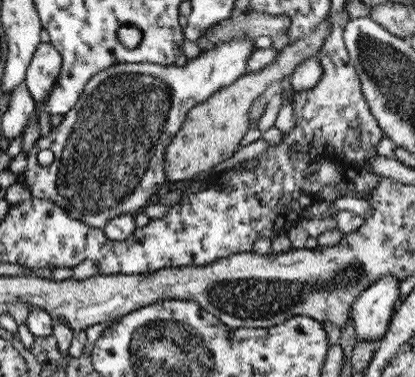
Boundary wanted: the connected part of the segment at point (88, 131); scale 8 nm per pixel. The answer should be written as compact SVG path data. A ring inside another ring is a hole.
M237 37L221 45L211 45L196 58L186 60L185 65L123 63L101 70L91 77L78 104L64 115L61 124L49 135L40 137L29 150L28 166L22 174L25 185L33 197L53 201L67 210L71 218L81 219L98 229L104 229L107 221L121 214L142 212L167 189L169 183L163 172L165 148L182 129L187 114L248 73L247 62L253 50L256 50L253 40ZM45 149L52 150L54 154L55 161L50 166L41 166L37 161L37 154Z

